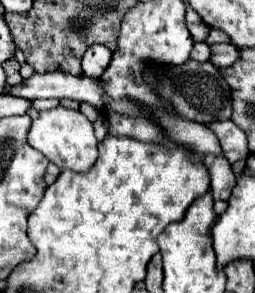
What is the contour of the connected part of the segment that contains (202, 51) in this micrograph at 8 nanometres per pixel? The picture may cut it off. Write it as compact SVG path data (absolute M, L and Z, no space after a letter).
M199 42L199 44L193 46L193 52L191 52L191 58L193 58L193 60L197 60L197 62L207 62L209 56L211 56L211 50L209 50L209 46L207 46L205 42Z

